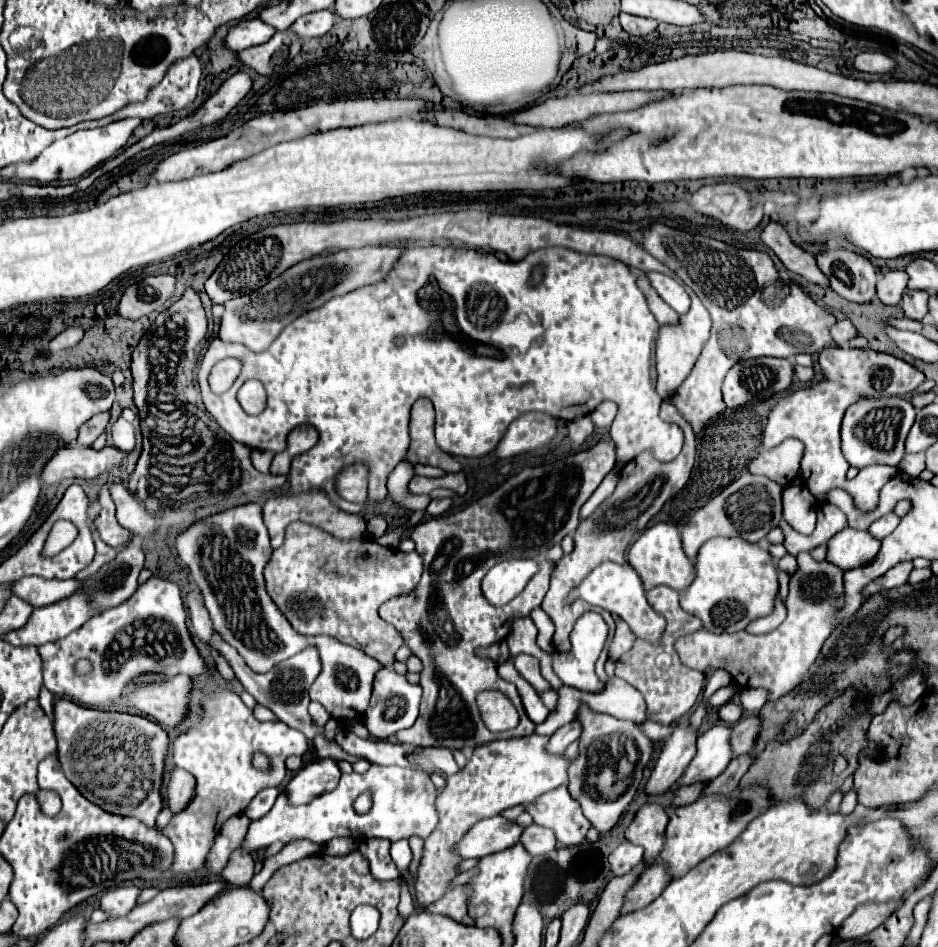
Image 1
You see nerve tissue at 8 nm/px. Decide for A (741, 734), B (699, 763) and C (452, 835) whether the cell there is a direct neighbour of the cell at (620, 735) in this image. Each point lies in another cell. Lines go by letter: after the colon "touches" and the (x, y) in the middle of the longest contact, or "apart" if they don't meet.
A: apart
B: apart
C: touches (567, 772)

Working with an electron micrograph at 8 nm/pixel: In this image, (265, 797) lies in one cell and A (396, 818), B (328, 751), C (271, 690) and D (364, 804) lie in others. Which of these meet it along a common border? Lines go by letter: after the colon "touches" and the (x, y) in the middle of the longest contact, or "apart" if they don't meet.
A: touches (269, 809)
B: apart
C: apart
D: apart

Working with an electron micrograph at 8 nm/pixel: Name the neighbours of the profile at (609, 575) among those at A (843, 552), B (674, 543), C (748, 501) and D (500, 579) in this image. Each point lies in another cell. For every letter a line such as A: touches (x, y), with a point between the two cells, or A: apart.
A: apart
B: touches (638, 575)
C: apart
D: apart

